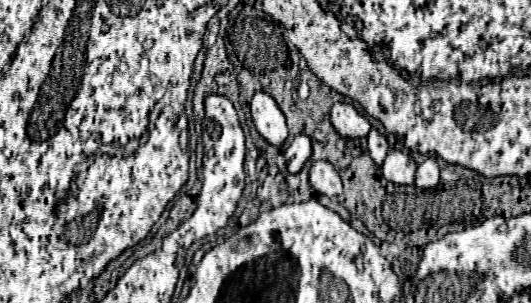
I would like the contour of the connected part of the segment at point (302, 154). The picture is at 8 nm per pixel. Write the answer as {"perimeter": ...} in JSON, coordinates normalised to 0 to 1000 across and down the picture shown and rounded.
{"perimeter":[[[557,446],[557,452],[550,459],[550,472],[542,479],[539,505],[535,505],[542,564],[546,564],[546,571],[561,571],[584,512],[588,512],[584,452],[576,452],[576,446]]]}

